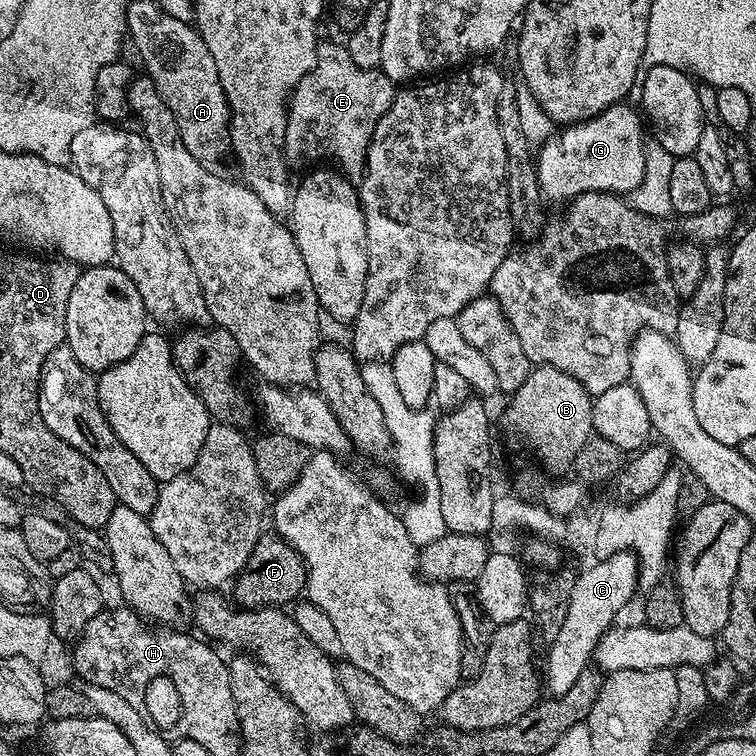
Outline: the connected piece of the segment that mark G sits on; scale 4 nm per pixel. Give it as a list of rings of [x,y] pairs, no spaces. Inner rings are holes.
[[[621,102],[612,104],[589,120],[561,127],[539,145],[535,157],[541,193],[548,198],[571,198],[583,192],[631,194],[644,177],[644,126],[641,113],[636,113],[628,102]]]

